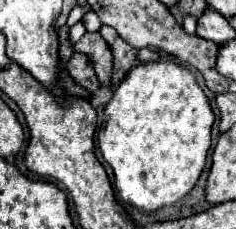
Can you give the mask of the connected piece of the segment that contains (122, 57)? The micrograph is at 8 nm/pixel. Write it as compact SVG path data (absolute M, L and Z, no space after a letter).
M101 26L101 36L107 40L107 44L111 46L113 52L113 80L111 80L111 88L117 86L125 74L137 64L137 52L135 48L131 48L127 42L123 42L119 38L119 34L111 28L111 26Z

